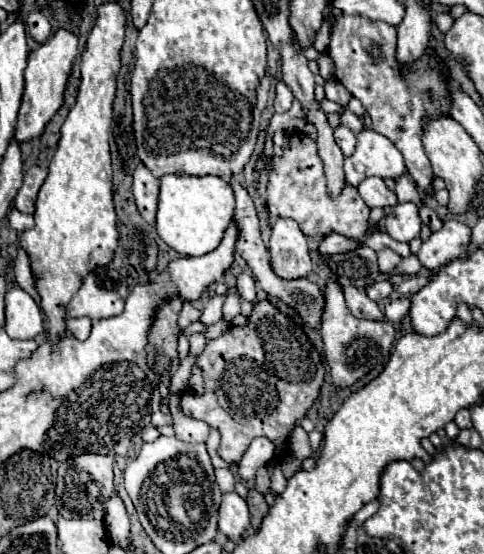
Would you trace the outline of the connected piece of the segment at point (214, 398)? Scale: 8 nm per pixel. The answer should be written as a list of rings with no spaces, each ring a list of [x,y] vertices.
[[[268,300],[254,304],[254,310],[248,316],[248,324],[244,328],[232,326],[220,338],[208,340],[204,352],[196,358],[196,364],[202,368],[206,392],[204,396],[186,392],[182,398],[182,410],[220,430],[222,440],[218,454],[224,462],[230,464],[240,460],[250,440],[258,436],[266,436],[276,446],[276,458],[282,460],[286,456],[286,442],[292,430],[306,416],[306,412],[318,398],[320,386],[324,382],[324,366],[320,354],[306,340],[304,332],[298,326],[294,326],[286,316],[282,316]]]

